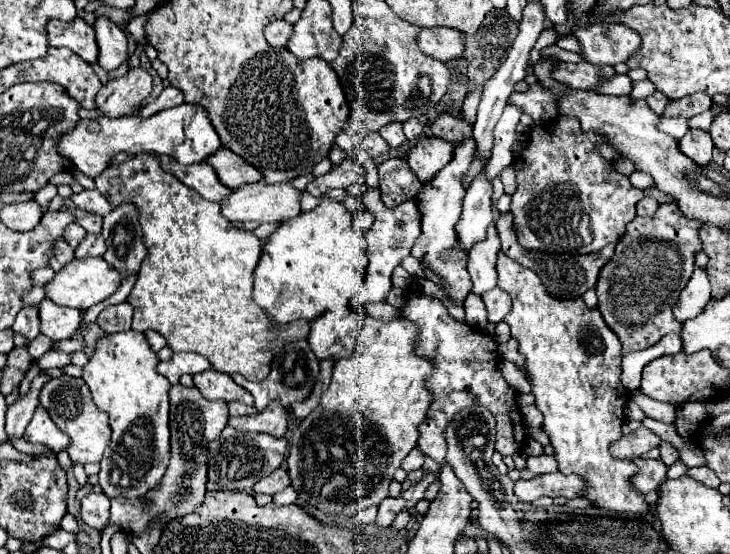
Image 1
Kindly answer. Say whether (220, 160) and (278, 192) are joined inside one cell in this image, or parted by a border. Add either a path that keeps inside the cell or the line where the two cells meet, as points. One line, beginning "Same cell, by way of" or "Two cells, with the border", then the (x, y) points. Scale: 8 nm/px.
Two cells, with the border (232, 190), (238, 189), (239, 187), (242, 187), (246, 184), (258, 183), (259, 181), (264, 180)

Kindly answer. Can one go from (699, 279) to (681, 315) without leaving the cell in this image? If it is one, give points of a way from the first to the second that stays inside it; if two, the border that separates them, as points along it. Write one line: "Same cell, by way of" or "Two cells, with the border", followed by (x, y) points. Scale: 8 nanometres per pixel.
Same cell, by way of (687, 309)

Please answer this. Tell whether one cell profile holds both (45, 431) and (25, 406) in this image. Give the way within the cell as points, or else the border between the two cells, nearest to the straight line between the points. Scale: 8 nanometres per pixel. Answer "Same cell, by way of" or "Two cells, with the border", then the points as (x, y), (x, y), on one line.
Two cells, with the border (23, 438), (25, 429), (27, 429), (27, 427), (29, 426), (29, 423), (31, 422), (33, 415), (35, 414), (36, 408), (40, 404)

